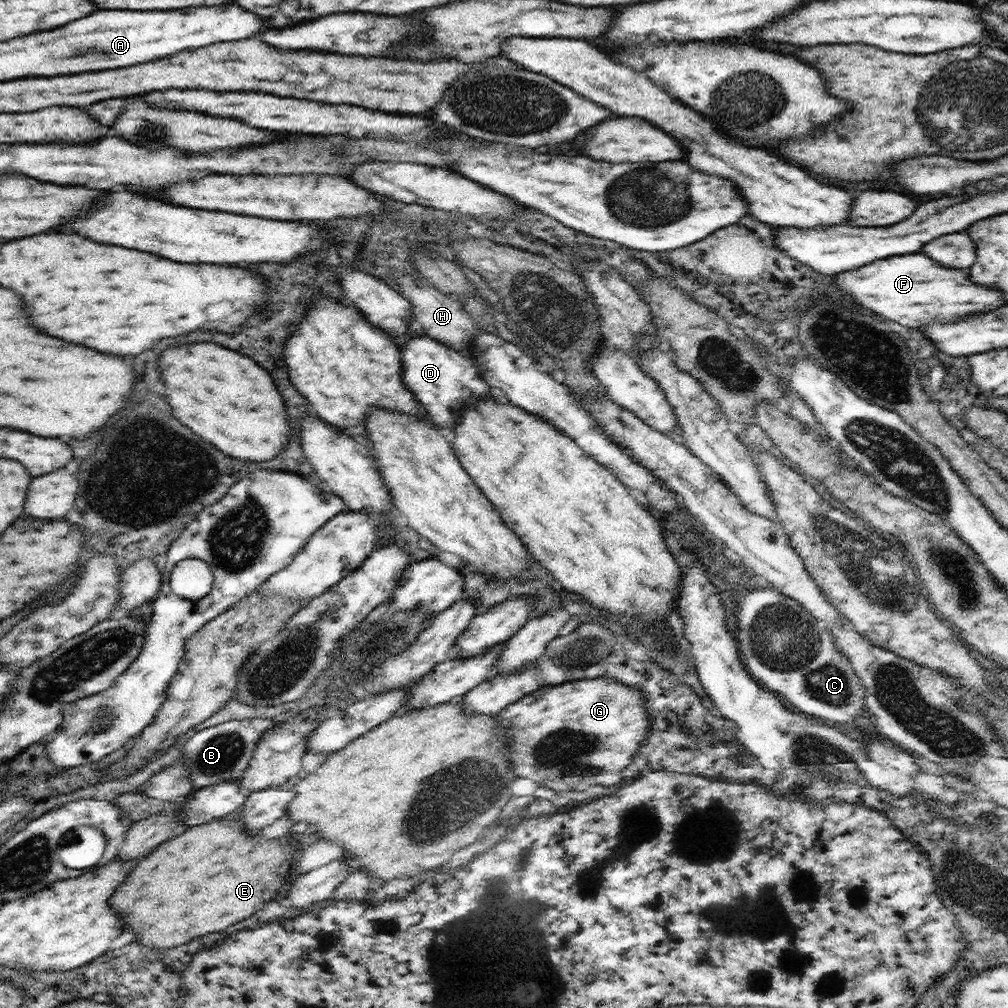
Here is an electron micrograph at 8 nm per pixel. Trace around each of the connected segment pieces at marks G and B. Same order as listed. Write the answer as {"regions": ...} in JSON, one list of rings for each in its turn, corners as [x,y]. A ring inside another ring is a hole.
{"regions":[[[[604,676],[539,688],[496,717],[509,734],[510,768],[556,792],[620,782],[622,770],[632,762],[650,730],[645,694],[637,686]]],[[[256,717],[246,720],[229,720],[205,728],[200,732],[195,732],[183,746],[184,758],[182,758],[182,762],[189,770],[189,777],[192,779],[194,791],[225,780],[241,778],[246,768],[248,768],[258,741],[275,724],[279,724],[276,719]]]]}

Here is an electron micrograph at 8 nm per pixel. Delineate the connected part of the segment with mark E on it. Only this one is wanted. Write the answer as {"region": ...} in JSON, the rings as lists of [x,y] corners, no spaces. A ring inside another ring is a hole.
{"region":[[[239,810],[179,831],[178,836],[162,841],[150,856],[140,860],[122,888],[115,890],[109,900],[111,908],[126,922],[126,928],[132,928],[138,934],[138,940],[146,944],[146,948],[174,948],[210,932],[221,932],[255,914],[262,905],[278,897],[276,890],[288,876],[292,852],[298,850],[296,840],[288,834],[276,840],[262,840],[260,836],[254,838],[248,836],[242,824]]]}

